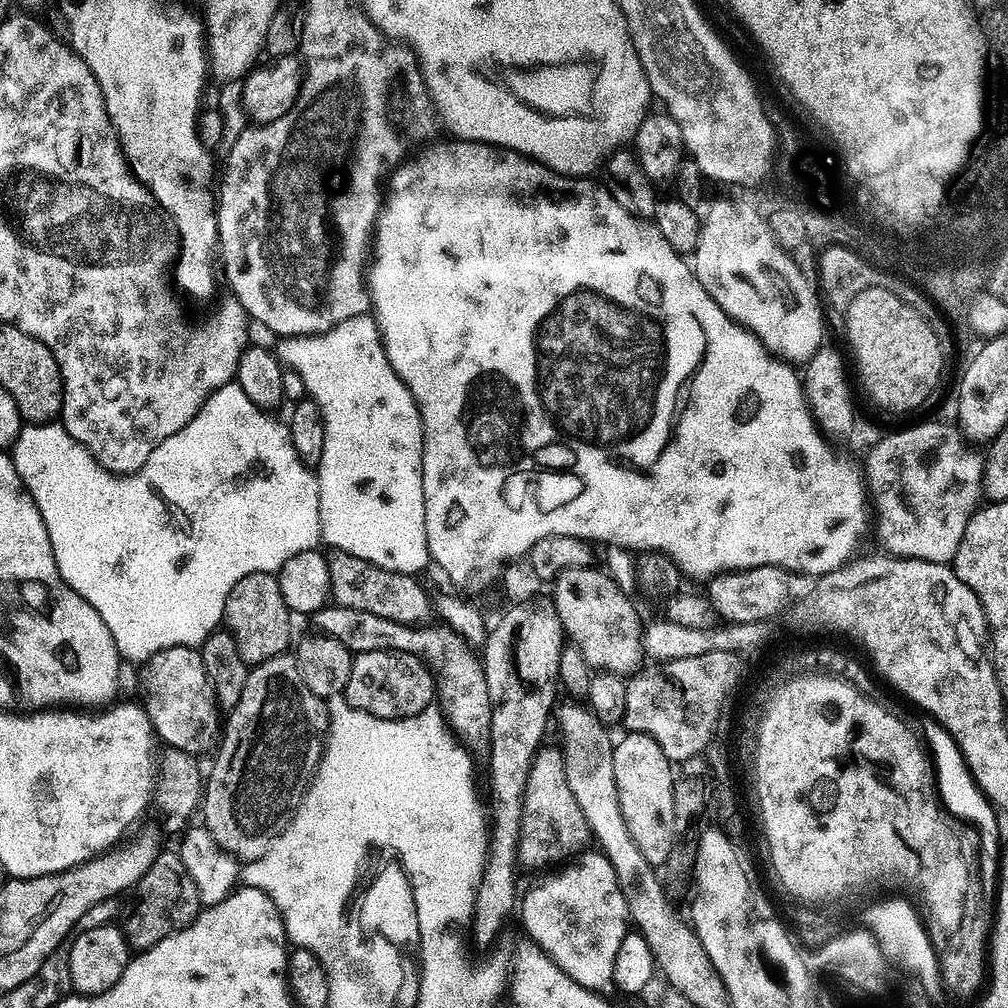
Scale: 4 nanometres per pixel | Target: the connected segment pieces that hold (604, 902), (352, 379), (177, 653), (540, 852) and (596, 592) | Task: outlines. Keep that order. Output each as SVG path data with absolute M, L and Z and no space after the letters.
M599 850L588 851L546 877L525 896L523 893L518 916L520 912L525 935L568 977L592 992L608 996L616 988L613 982L615 955L630 930L629 908L609 859Z
M365 314L362 316L355 316L338 326L331 328L328 332L323 332L318 336L288 336L279 341L280 344L275 346L274 352L278 357L281 365L293 368L302 378L304 383L304 391L314 402L318 402L318 410L322 410L322 422L326 426L326 442L322 446L322 458L320 459L318 467L315 469L316 481L318 482L318 518L320 519L320 539L325 545L329 544L329 549L337 552L345 552L354 558L362 558L366 562L370 562L374 566L378 566L387 572L397 572L398 574L406 574L407 576L416 576L424 567L429 567L430 557L428 554L428 543L426 542L426 498L422 490L422 450L424 449L424 427L422 426L422 418L420 417L420 408L414 402L414 398L410 394L410 390L398 378L398 374L390 366L390 362L386 358L386 350L384 349L384 339L380 337L380 328L377 326L375 319L371 315Z
M184 644L167 648L143 661L141 668L144 668L140 672L140 688L144 691L142 707L157 737L163 743L165 740L168 748L193 754L211 753L222 732L222 712L206 678L199 651Z
M541 750L537 752L535 760L532 761L528 781L524 787L524 813L522 814L522 826L520 827L519 863L521 865L529 864L532 868L544 868L551 860L564 862L575 857L585 847L583 844L589 843L589 840L588 823L578 806L578 802L574 802L574 796L570 794L570 786L566 782L564 763L559 751L547 752L547 750Z
M595 566L562 570L551 588L550 600L567 639L582 650L582 657L592 670L632 674L641 667L638 641L642 621L635 606L628 601L629 593L623 592L604 570Z

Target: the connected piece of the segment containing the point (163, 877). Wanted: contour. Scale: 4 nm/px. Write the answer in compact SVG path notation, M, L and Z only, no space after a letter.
M179 851L160 852L156 861L146 870L146 874L138 881L134 889L136 901L132 904L132 913L122 923L122 931L129 945L136 950L146 950L162 938L190 926L202 911L198 898L198 890L194 890L194 882L190 882L190 874L186 874L186 866L182 866Z

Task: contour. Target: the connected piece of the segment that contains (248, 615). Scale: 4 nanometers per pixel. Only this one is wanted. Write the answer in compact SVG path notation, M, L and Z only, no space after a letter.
M270 572L246 574L242 582L234 582L230 594L222 600L222 620L234 642L238 642L238 654L242 654L250 666L266 662L266 658L285 655L293 643L294 616L282 598L279 579Z

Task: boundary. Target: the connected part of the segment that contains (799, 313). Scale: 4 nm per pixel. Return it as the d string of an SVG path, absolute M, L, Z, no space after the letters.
M716 200L702 212L700 233L694 249L694 271L698 282L722 306L734 322L753 332L767 352L793 366L803 366L824 343L824 312L817 289L792 261L793 253L774 238L765 213L744 200Z

